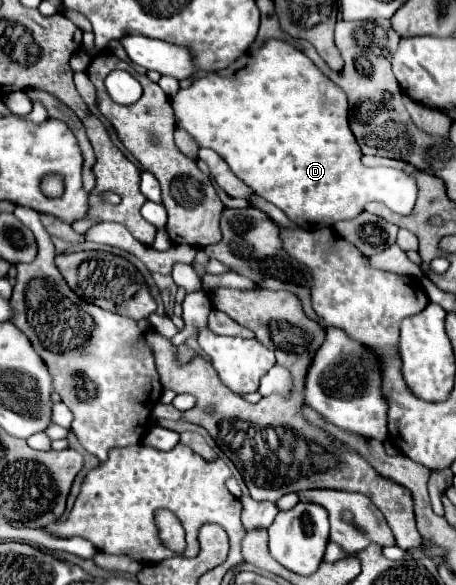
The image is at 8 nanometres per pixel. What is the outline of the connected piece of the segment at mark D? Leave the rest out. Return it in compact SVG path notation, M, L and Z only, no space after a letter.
M267 40L267 44L263 48L259 48L257 52L247 52L243 58L239 58L227 70L209 74L205 78L199 78L189 88L179 90L177 96L171 102L173 102L175 120L177 120L179 128L185 128L199 142L199 146L215 150L229 164L229 168L253 192L257 192L259 196L263 196L265 200L269 200L271 204L281 208L289 216L289 220L293 220L301 228L307 228L307 230L311 230L311 228L325 228L325 226L333 226L339 220L351 220L351 218L359 216L365 210L365 204L369 204L373 200L379 200L379 202L387 204L397 214L411 214L411 210L415 206L415 200L417 200L417 182L415 182L415 176L411 176L411 174L407 174L403 170L395 170L395 168L367 168L367 166L363 166L363 162L361 162L361 156L363 156L361 148L359 148L359 144L357 144L357 140L355 140L355 136L353 136L353 132L349 128L349 104L347 104L345 92L335 82L331 82L301 50L293 48L289 42Z

